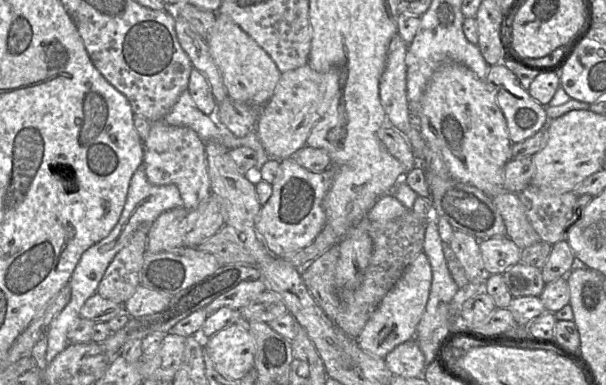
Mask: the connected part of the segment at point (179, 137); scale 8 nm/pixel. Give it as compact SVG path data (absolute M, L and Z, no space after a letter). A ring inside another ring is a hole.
M164 119L150 121L150 131L143 141L143 150L141 167L147 180L156 186L175 185L185 209L196 208L212 194L204 142L194 130L170 125Z

